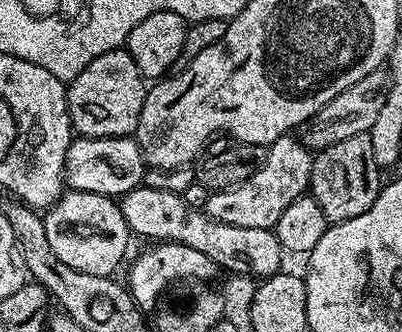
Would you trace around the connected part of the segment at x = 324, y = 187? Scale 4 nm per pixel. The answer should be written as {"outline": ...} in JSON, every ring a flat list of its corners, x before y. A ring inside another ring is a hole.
{"outline":[[359,133,342,143,319,150,312,159,312,183,310,195,322,207,329,223,354,219,362,211,370,211,374,199,382,188,381,166,374,159,368,133]]}

